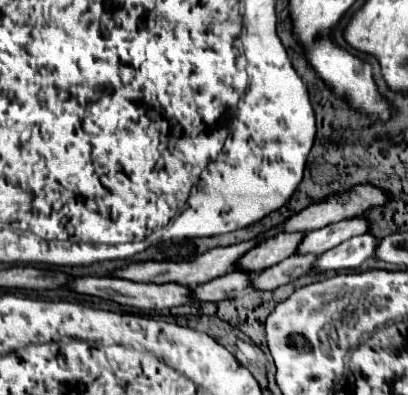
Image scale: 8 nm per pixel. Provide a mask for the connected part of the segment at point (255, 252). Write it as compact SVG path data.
M301 231L275 235L263 243L259 243L257 247L253 247L249 253L245 253L243 259L237 263L237 269L261 273L263 269L273 267L273 265L281 263L283 259L295 255L303 237L305 237L305 233L301 233Z

